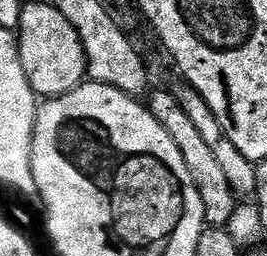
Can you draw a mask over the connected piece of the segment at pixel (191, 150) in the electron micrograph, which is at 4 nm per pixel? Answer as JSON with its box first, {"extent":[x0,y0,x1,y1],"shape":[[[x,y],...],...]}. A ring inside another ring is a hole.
{"extent":[145,89,237,227],"shape":[[[159,89],[153,93],[146,98],[145,104],[157,119],[157,123],[161,123],[165,131],[169,131],[173,143],[177,143],[177,151],[181,151],[181,159],[185,159],[185,167],[189,167],[193,183],[197,183],[197,195],[201,195],[206,224],[211,227],[226,227],[237,206],[237,196],[233,187],[229,185],[229,178],[224,174],[223,168],[220,168],[220,163],[212,154],[211,148],[204,142],[204,137],[196,130],[196,125],[185,115],[185,110],[178,102],[176,94],[171,89],[170,91]]]}

